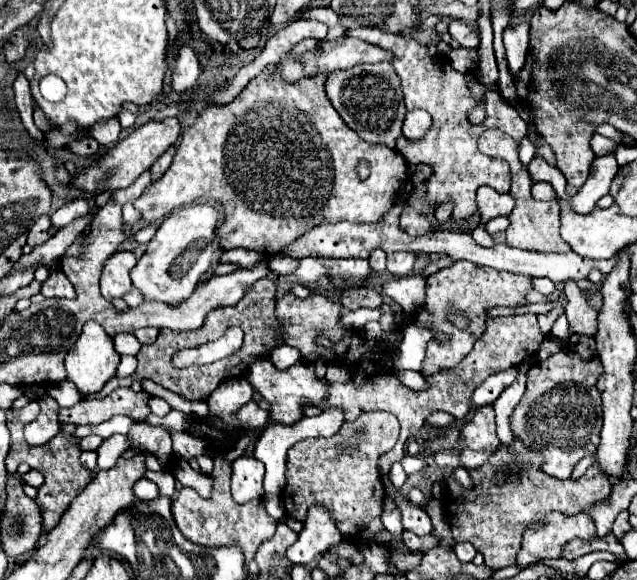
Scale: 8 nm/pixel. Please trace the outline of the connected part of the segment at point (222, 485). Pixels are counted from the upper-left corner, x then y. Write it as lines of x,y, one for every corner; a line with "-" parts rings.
223,456
213,458
213,472
209,474
213,480
213,490
209,498
201,498
193,488
183,486
171,506
173,518
181,530
181,534
203,546
241,546
247,562
253,558
259,544
275,534
277,522
267,514
263,500
255,498
247,504
237,504
229,492
231,464

